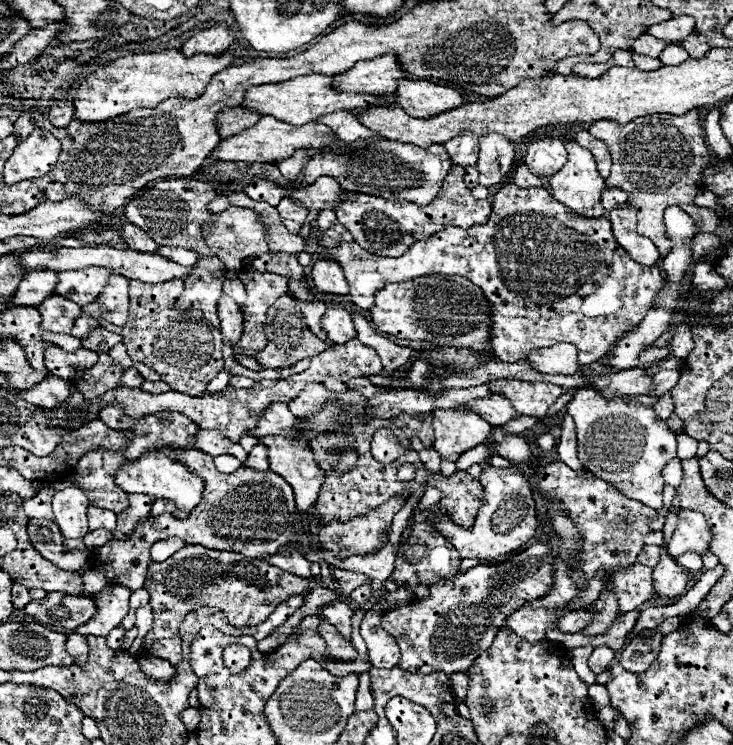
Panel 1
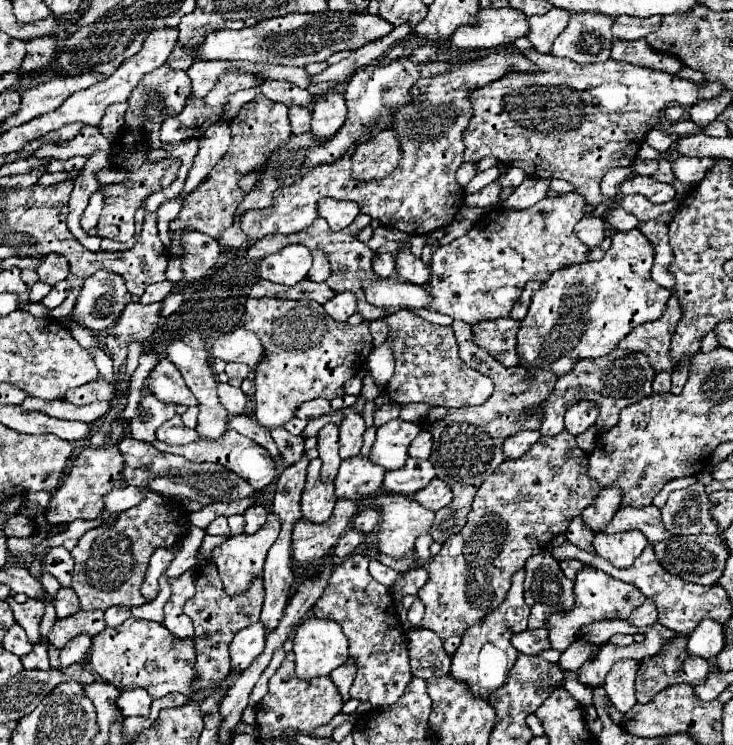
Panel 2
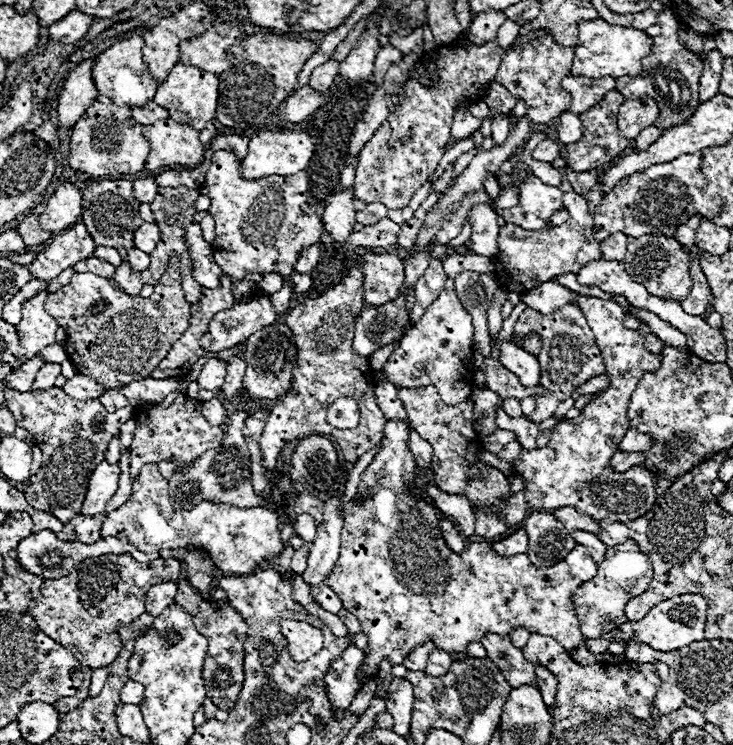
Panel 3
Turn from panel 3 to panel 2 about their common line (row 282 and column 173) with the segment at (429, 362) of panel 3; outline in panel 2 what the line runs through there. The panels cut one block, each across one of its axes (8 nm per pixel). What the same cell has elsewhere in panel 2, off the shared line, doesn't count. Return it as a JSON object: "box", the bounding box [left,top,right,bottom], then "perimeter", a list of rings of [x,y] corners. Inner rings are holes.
{"box":[154,430,276,490],"perimeter":[[[228,430],[226,436],[218,438],[218,440],[196,440],[184,446],[170,446],[164,442],[154,442],[154,448],[158,448],[160,452],[170,452],[170,454],[180,454],[192,462],[216,462],[226,466],[228,470],[234,470],[240,478],[244,478],[246,482],[250,482],[250,486],[254,486],[254,490],[261,490],[270,485],[276,475],[276,464],[270,459],[268,452],[258,446],[254,440],[238,434],[236,430]]]}

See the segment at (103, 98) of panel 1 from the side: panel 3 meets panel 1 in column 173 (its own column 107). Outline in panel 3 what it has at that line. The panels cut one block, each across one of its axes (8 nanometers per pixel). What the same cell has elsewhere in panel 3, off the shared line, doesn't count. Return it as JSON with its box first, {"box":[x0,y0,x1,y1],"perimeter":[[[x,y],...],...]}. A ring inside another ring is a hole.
{"box":[92,36,158,108],"perimeter":[[[134,36],[128,40],[116,42],[94,60],[92,80],[100,96],[108,96],[118,106],[128,104],[128,106],[140,106],[140,108],[154,98],[158,86],[154,84],[154,78],[150,76],[142,60],[142,48],[144,48],[144,40],[140,36]]]}

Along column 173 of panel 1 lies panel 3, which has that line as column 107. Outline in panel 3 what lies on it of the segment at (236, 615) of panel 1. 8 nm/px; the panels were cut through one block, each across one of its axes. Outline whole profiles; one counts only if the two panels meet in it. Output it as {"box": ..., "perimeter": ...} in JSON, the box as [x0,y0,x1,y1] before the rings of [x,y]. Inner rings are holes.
{"box":[28,552,182,714],"perimeter":[[[126,552],[122,556],[90,558],[72,574],[58,580],[46,580],[42,586],[42,598],[32,600],[28,612],[46,636],[68,648],[78,658],[84,672],[84,682],[78,694],[54,702],[54,708],[58,708],[60,714],[72,712],[84,698],[88,698],[92,672],[100,666],[108,666],[120,654],[122,638],[118,626],[128,626],[134,618],[144,614],[146,590],[160,582],[176,582],[180,576],[182,562],[176,558],[158,558],[144,564]]]}

